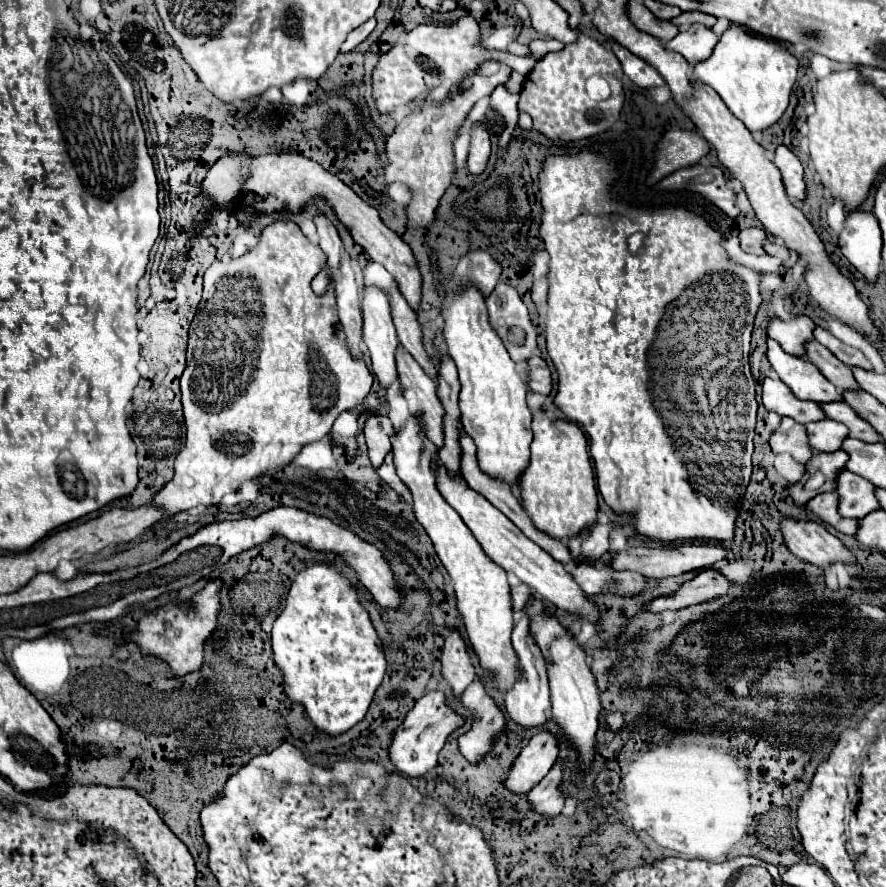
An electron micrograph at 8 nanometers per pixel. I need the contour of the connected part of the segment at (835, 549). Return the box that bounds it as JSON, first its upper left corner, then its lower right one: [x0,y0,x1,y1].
[780,517,854,569]

